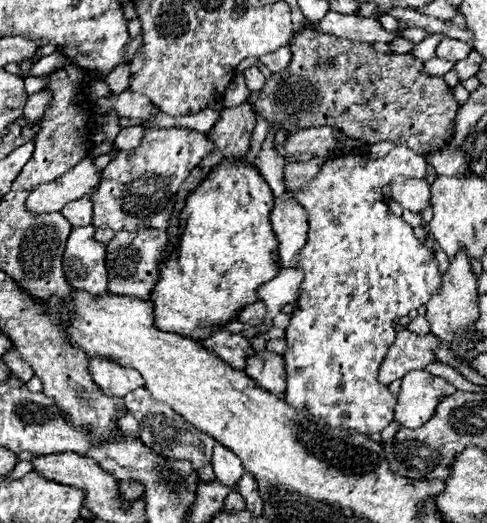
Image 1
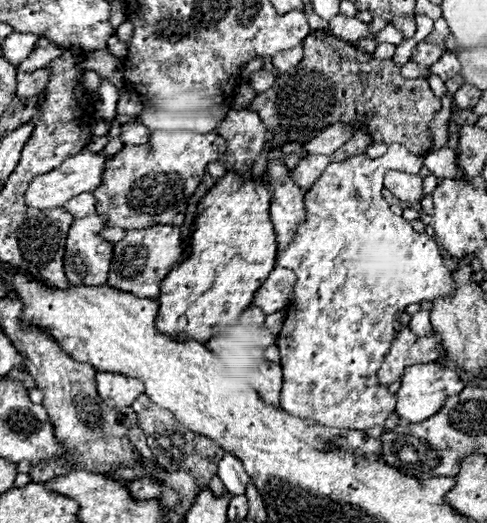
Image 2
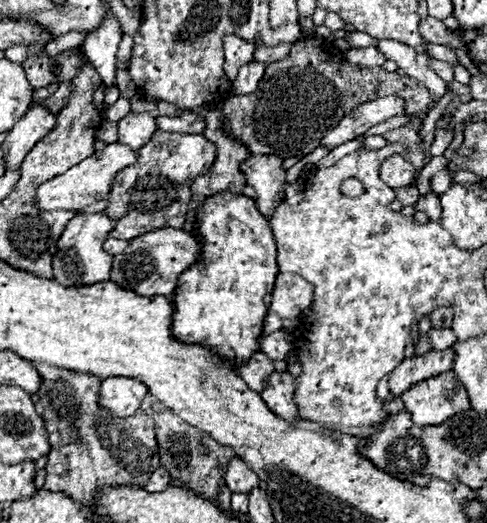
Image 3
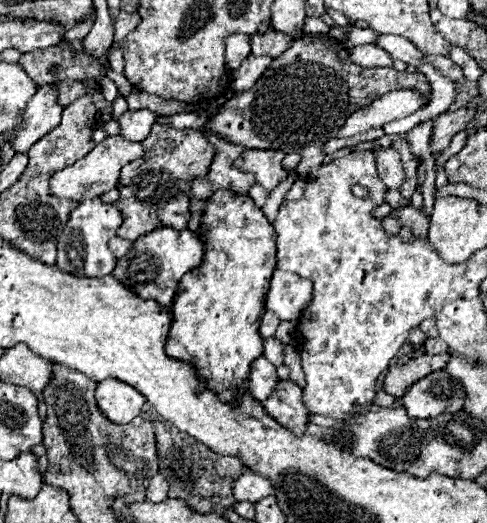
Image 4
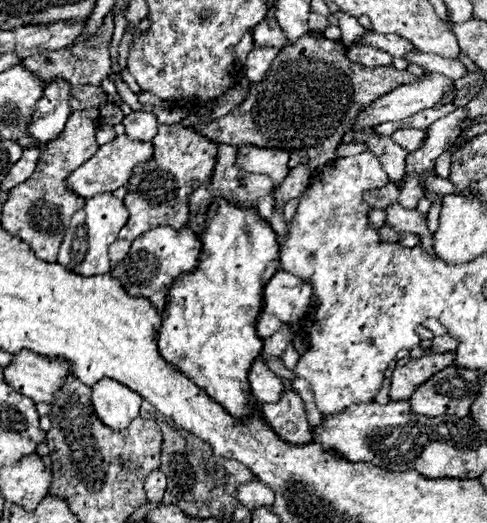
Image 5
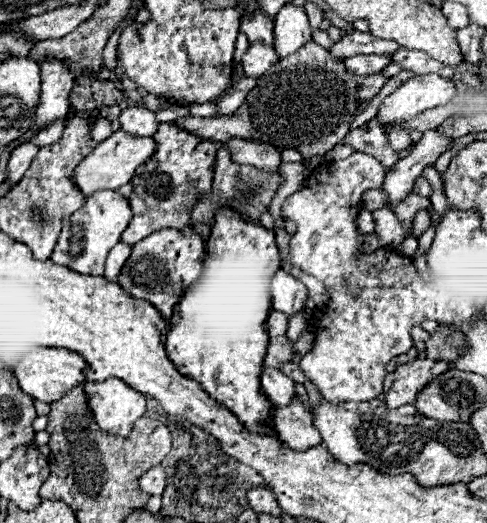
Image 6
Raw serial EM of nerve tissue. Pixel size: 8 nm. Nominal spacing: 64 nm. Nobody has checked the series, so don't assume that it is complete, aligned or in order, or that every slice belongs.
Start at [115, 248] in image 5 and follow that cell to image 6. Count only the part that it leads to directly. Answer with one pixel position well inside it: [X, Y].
[115, 263]

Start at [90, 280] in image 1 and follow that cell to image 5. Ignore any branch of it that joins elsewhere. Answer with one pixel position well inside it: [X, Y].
[86, 247]

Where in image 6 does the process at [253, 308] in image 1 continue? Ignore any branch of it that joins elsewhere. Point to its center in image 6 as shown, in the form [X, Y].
[277, 323]

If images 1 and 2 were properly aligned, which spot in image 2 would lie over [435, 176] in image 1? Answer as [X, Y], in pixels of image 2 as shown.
[430, 176]

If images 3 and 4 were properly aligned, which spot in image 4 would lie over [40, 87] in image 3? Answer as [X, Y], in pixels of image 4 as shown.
[40, 86]

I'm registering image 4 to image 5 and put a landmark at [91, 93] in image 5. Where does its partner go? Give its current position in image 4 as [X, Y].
[87, 88]

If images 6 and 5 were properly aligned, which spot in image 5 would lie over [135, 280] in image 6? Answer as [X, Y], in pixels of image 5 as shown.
[130, 278]

